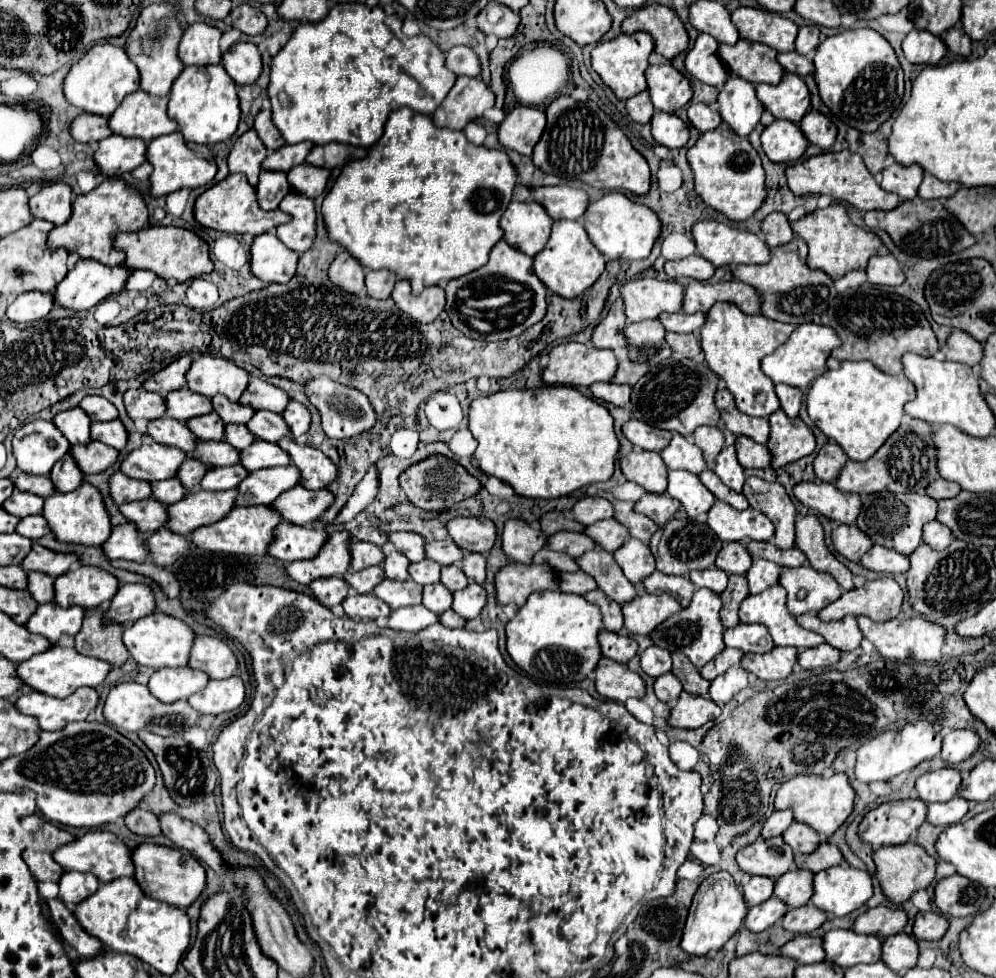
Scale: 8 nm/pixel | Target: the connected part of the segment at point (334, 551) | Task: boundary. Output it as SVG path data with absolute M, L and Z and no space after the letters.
M348 532L330 534L328 542L320 548L320 554L310 560L298 560L286 564L286 574L298 584L310 584L318 578L340 576L350 568L350 550L348 550Z

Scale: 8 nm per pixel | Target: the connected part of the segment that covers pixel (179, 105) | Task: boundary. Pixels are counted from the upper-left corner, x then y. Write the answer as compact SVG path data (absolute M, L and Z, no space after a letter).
M222 64L218 66L186 66L174 80L170 90L168 116L178 122L178 130L188 142L216 144L234 136L240 120L240 100L236 84Z

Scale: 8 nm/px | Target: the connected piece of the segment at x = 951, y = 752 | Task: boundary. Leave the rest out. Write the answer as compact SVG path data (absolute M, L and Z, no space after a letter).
M972 728L952 730L950 734L944 736L942 758L950 764L958 764L970 758L978 750L978 746L980 746L980 736Z

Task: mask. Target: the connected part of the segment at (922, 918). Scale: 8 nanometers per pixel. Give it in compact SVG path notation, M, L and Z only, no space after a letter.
M936 912L916 914L914 920L914 936L918 940L940 940L948 930L948 918Z

